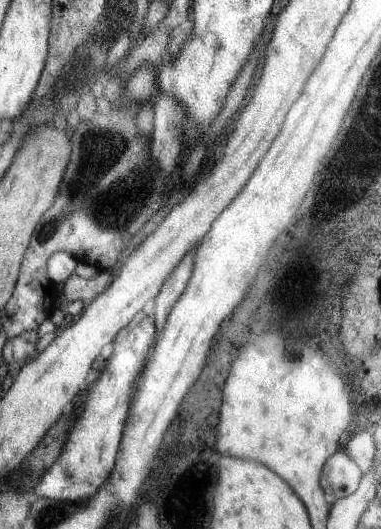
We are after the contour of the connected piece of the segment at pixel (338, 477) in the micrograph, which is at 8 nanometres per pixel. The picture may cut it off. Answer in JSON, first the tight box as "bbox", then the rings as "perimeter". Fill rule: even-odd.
{"bbox":[321,451,363,505],"perimeter":[[[344,451],[333,455],[325,463],[324,473],[321,475],[321,487],[326,493],[329,505],[355,493],[363,474],[359,465]]]}

